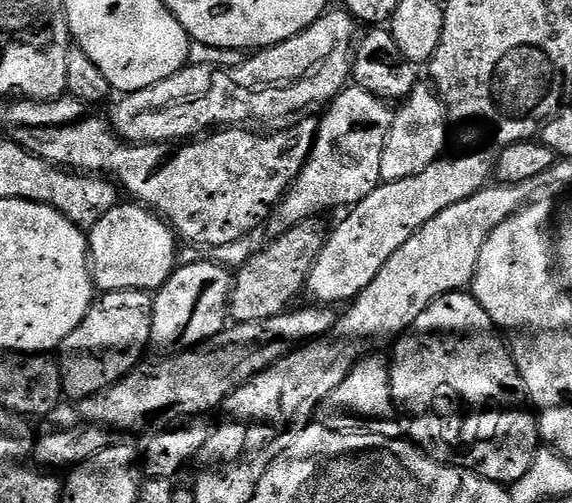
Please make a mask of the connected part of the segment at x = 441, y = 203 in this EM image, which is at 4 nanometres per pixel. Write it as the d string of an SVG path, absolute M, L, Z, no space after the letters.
M460 154L457 158L441 156L434 164L430 164L422 172L414 176L406 176L406 180L381 182L358 205L351 207L348 214L329 233L324 242L322 252L314 260L314 266L308 273L306 294L316 304L351 303L382 272L382 264L422 228L438 212L450 208L450 204L458 204L458 200L466 200L466 196L474 196L474 192L489 185L494 174L494 162L484 154Z

